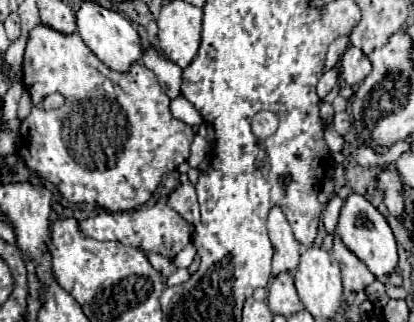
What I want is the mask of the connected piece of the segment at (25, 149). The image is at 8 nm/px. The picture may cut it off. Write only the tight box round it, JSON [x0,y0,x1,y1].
[19,26,195,212]

